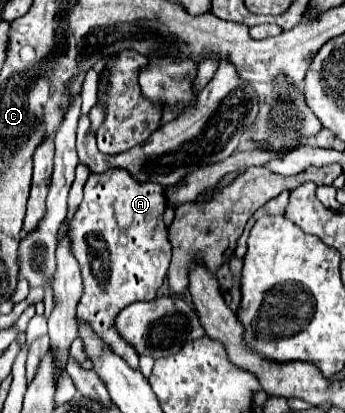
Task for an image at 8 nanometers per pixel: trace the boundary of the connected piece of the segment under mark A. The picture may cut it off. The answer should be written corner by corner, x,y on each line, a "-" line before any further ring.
115,169
87,179
85,197
69,225
69,243
83,277
77,317
133,369
139,369
137,351
119,337
113,317
117,317
125,305
155,299
157,289
165,281
171,261
167,225
163,223
165,207
167,197
159,183
137,183
123,169

